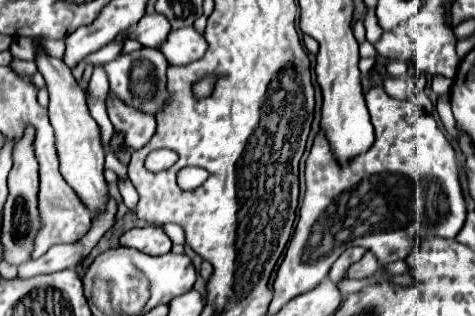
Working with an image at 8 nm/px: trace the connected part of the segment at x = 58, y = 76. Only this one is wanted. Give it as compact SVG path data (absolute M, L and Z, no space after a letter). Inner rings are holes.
M39 46L37 54L35 54L35 64L47 82L49 120L51 120L51 126L55 128L59 170L61 170L63 178L67 180L67 184L81 196L81 200L85 200L85 204L89 204L89 208L93 212L97 212L97 208L101 208L101 204L105 204L105 196L109 192L107 182L103 178L105 150L101 144L99 126L87 110L83 88L77 84L77 80L71 74L71 68L61 58L45 56L43 48Z

